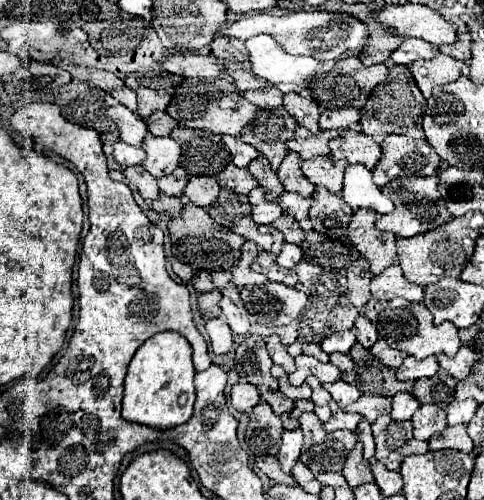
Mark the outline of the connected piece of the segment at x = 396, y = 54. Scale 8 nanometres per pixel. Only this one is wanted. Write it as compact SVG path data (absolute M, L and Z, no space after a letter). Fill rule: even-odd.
M404 40L392 54L390 58L384 62L388 64L410 64L412 60L420 60L420 58L430 58L434 54L432 44L424 44L424 40Z

